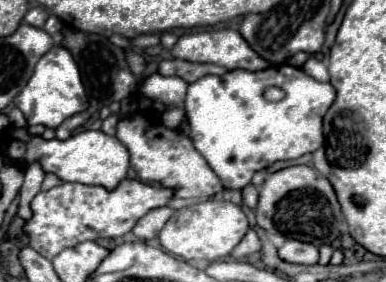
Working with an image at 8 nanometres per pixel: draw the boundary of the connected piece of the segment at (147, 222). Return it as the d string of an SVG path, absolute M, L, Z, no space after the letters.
M156 207L152 211L148 211L132 229L132 233L142 239L142 241L148 241L152 237L158 235L158 231L164 227L166 219L170 219L170 215L174 213L174 209L170 207Z

